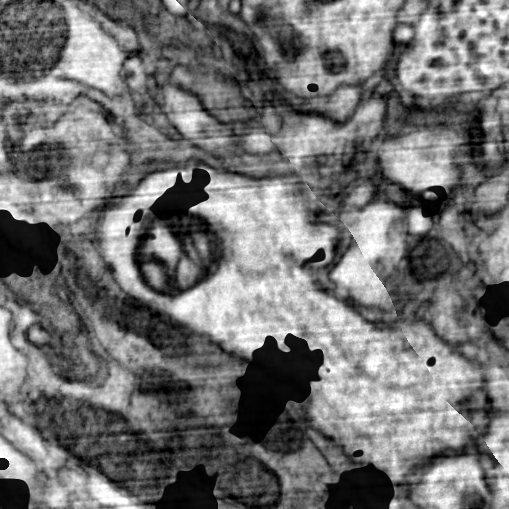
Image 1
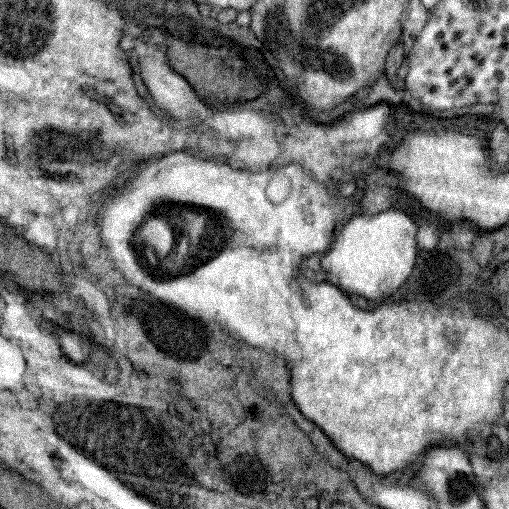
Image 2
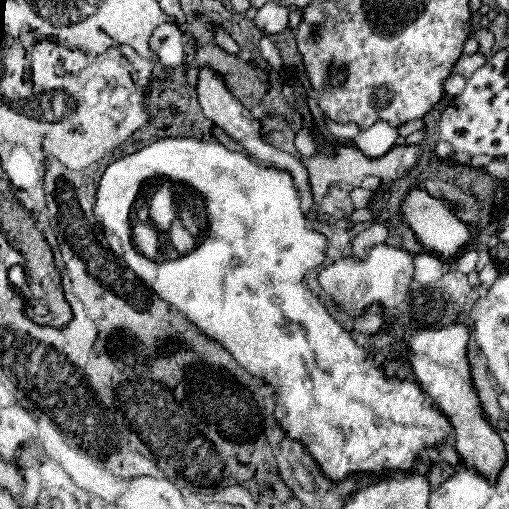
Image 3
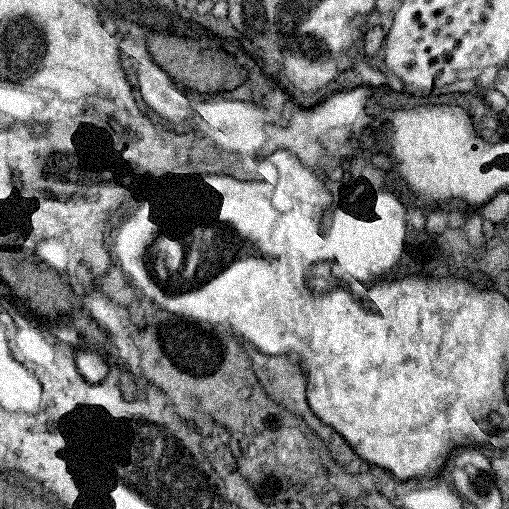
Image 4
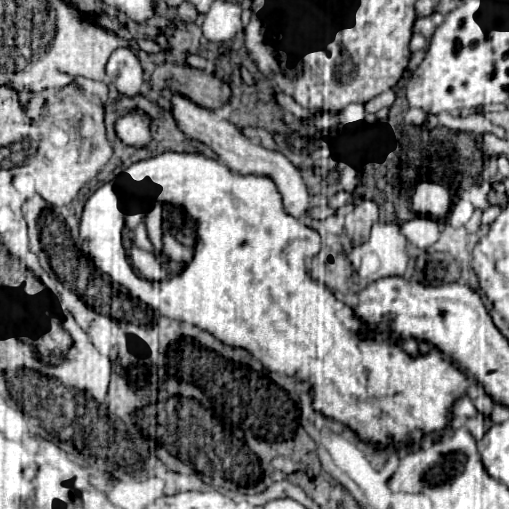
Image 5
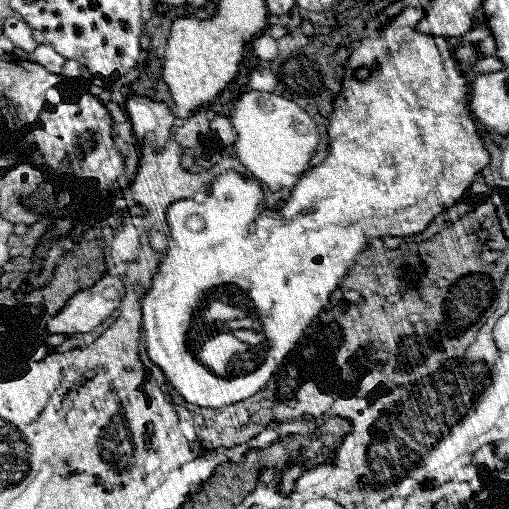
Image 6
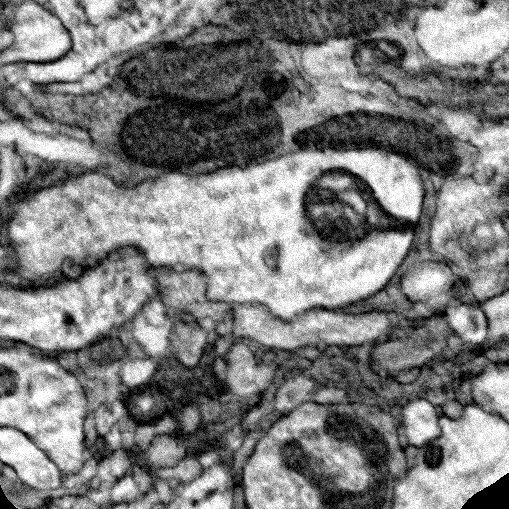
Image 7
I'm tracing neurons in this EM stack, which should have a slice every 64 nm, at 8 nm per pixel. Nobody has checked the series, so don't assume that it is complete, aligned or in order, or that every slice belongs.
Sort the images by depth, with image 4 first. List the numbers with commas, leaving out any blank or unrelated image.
4, 2, 6, 1, 3, 5, 7

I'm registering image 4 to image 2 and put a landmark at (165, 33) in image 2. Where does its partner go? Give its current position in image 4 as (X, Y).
(143, 28)

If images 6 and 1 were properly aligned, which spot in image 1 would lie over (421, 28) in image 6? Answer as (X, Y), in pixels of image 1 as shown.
(495, 372)

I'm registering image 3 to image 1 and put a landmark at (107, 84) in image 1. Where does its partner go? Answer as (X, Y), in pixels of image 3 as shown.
(140, 43)

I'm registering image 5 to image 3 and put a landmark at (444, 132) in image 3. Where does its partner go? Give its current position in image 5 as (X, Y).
(414, 95)

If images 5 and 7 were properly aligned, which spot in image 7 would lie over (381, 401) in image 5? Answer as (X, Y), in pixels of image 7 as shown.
(66, 212)

